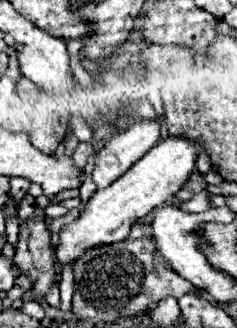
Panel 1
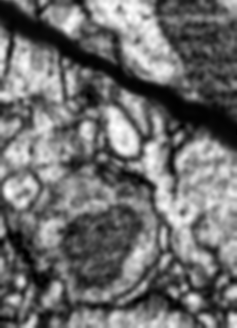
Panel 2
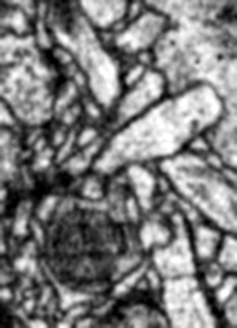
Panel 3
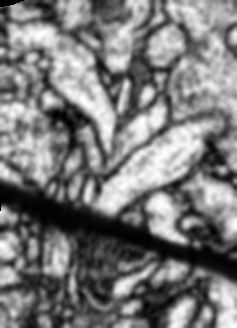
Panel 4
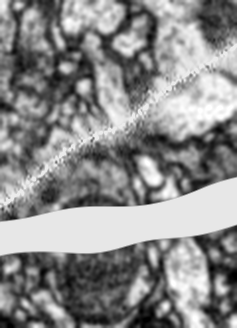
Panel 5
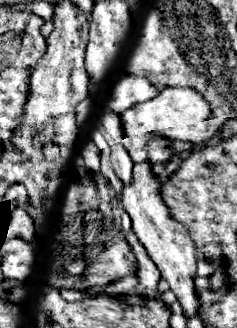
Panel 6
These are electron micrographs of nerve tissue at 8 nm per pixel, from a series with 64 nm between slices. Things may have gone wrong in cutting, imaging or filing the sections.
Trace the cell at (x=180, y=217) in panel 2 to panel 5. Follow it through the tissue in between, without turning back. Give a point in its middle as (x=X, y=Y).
(x=189, y=283)

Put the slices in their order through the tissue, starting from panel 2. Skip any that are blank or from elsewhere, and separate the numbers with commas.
2, 6, 5, 3, 4, 1

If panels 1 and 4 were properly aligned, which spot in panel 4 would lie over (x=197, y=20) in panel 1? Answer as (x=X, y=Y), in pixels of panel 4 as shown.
(x=225, y=5)

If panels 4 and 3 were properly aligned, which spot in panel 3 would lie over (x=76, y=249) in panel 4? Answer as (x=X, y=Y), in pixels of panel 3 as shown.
(x=45, y=239)

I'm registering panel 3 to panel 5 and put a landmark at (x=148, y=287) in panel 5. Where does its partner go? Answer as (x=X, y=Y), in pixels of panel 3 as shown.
(x=130, y=261)

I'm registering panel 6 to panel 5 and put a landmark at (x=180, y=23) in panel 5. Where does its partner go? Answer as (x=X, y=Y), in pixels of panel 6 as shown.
(x=154, y=30)

